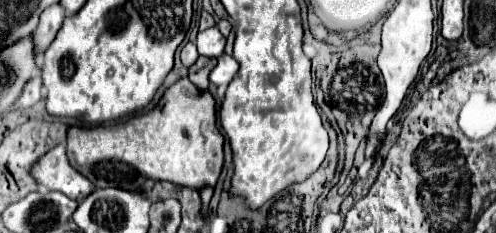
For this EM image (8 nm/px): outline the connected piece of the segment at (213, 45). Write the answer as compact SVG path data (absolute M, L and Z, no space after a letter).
M210 27L206 31L200 31L196 37L196 47L198 53L204 57L220 57L224 53L226 39L218 31L218 27Z

